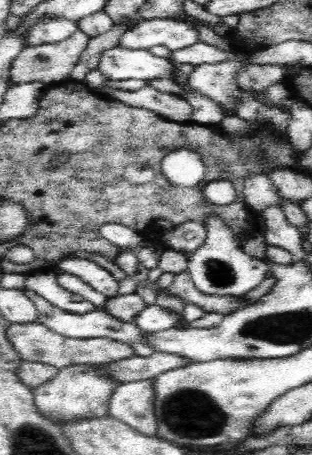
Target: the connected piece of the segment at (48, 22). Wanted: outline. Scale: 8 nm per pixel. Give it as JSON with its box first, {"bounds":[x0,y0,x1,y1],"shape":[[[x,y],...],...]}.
{"bounds":[26,17,77,47],"shape":[[[42,17],[26,33],[26,47],[62,42],[70,38],[76,29],[77,21],[66,17]]]}

